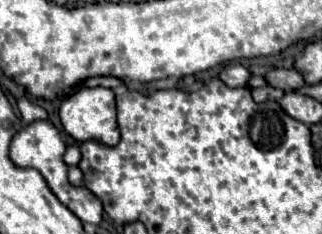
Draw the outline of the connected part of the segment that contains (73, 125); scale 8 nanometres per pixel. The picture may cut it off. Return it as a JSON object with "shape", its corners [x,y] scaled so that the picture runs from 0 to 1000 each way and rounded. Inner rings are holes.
{"shape":[[[295,368],[295,376],[245,376],[233,402],[208,410],[183,453],[183,504],[214,581],[245,607],[301,598],[314,615],[363,615],[363,513],[357,513],[357,402],[345,376]]]}

